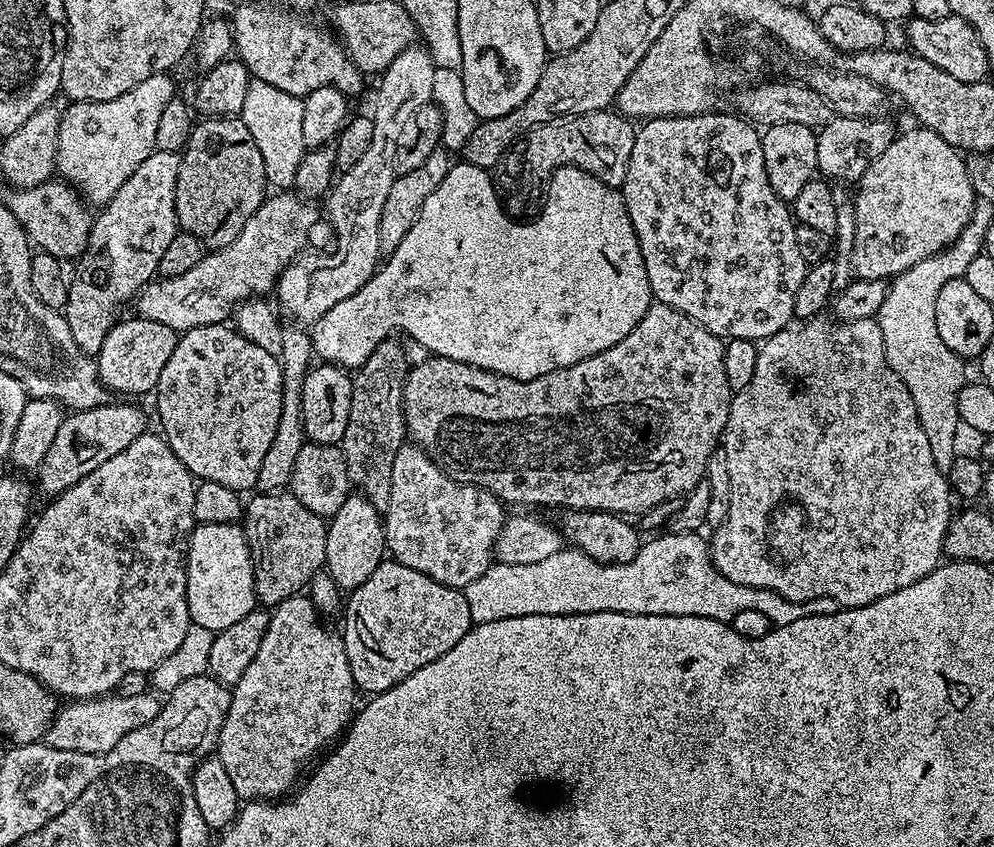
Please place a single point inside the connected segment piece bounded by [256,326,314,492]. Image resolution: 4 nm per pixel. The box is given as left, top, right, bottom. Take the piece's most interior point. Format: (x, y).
(297, 357)

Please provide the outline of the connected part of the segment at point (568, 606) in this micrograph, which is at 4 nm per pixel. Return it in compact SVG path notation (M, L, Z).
M668 532L657 535L649 539L652 540L649 544L648 541L641 543L636 557L625 564L603 564L590 558L585 552L575 550L562 550L558 554L550 554L550 558L542 562L533 562L527 566L493 562L486 574L474 578L474 582L470 582L462 591L466 603L470 605L473 625L498 622L511 616L577 616L587 612L625 612L639 616L697 616L731 622L734 614L742 614L742 610L758 610L766 614L766 618L770 618L773 626L790 626L790 622L798 618L834 614L838 611L834 598L790 602L790 598L782 598L782 594L774 594L774 590L732 582L712 565L709 541L705 537L703 540L702 537L700 532Z

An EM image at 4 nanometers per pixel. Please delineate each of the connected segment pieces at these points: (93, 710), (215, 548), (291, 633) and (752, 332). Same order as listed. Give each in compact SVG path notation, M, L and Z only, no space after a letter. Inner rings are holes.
M151 691L124 698L117 694L108 694L103 698L80 698L59 709L45 731L43 743L58 750L70 750L82 754L102 754L114 750L130 730L154 722L160 712L161 701ZM153 696L153 697L152 697Z
M197 524L188 537L188 577L186 578L186 598L188 599L188 618L197 628L205 628L213 634L226 630L234 622L246 618L257 607L254 590L254 568L248 540L244 529L235 524Z
M307 595L291 596L275 605L268 618L262 646L258 646L258 654L254 654L254 662L250 662L242 678L231 685L230 710L222 722L215 755L219 756L222 766L226 766L226 774L230 774L230 782L234 782L234 790L238 790L241 801L283 797L289 791L287 788L297 783L300 767L323 744L331 745L353 719L358 689L354 674L350 674L344 642L322 621Z
M720 111L704 112L701 116L663 116L643 121L636 128L634 150L630 150L630 166L626 170L622 195L626 210L630 214L630 222L634 226L634 234L638 238L638 246L642 250L642 262L646 266L646 278L650 278L653 301L686 314L686 318L698 322L698 326L710 330L710 334L720 337L725 342L729 340L763 342L793 323L796 315L794 298L798 294L798 286L802 286L802 278L808 272L809 265L805 264L802 253L798 251L797 223L793 213L789 205L782 198L778 198L778 194L774 194L770 178L766 178L761 133L739 115L727 116Z

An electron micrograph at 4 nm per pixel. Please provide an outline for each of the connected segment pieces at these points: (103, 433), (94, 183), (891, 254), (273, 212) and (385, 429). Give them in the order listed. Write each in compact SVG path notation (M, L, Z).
M109 402L99 404L97 408L91 408L85 412L72 412L65 415L62 426L58 426L58 435L54 437L54 443L46 458L42 458L38 475L40 475L40 488L48 495L48 498L61 496L74 482L82 482L90 470L98 470L102 462L114 458L121 450L126 450L134 438L138 438L146 430L144 424L144 412L135 408L135 403Z
M159 72L154 74L150 78L146 78L146 82L138 82L138 86L134 86L134 90L130 90L126 94L122 94L118 98L113 100L107 100L106 102L90 102L85 104L83 102L72 102L67 106L68 109L63 109L62 115L60 117L60 129L58 130L58 150L56 151L56 172L59 173L61 177L67 183L71 184L81 196L84 197L85 201L89 205L103 206L108 203L108 200L114 198L114 194L118 192L118 188L126 182L127 178L133 174L134 170L138 169L138 166L142 165L142 162L146 161L148 156L153 155L156 143L154 142L154 134L158 130L158 121L162 110L166 107L166 102L170 102L174 99L174 92L172 92L172 80L171 75Z
M923 126L915 127L910 129L909 132L901 131L896 139L890 142L890 146L886 146L886 150L882 150L882 154L878 154L878 158L868 167L864 177L858 181L857 188L860 189L855 189L854 192L858 226L854 230L854 250L852 251L852 270L855 279L878 278L879 280L885 280L887 278L895 278L900 273L905 272L910 266L914 266L918 262L922 262L926 258L938 254L942 249L950 247L958 238L958 234L962 234L966 222L970 222L972 212L976 209L978 197L972 189L970 178L967 176L965 157L957 149L953 148L952 145L946 143L934 130Z
M280 190L272 195L269 195L264 205L248 219L246 226L242 226L242 234L238 234L238 238L234 238L230 246L209 251L200 259L198 266L186 270L186 274L153 278L149 281L135 296L135 315L142 320L162 322L162 326L170 326L177 334L183 334L198 326L225 323L245 301L267 297L275 289L277 280L288 265L309 247L308 239L311 238L316 223L322 220L321 209L319 212L312 205L315 203L311 199L292 190Z
M396 338L383 340L362 362L360 368L355 369L352 376L352 393L350 394L350 422L346 422L346 434L342 434L338 447L346 458L346 470L349 481L358 487L359 495L365 496L380 513L388 509L390 502L390 481L394 474L394 458L398 450L406 443L406 429L404 427L404 383L408 377L408 359L404 356L404 345Z

